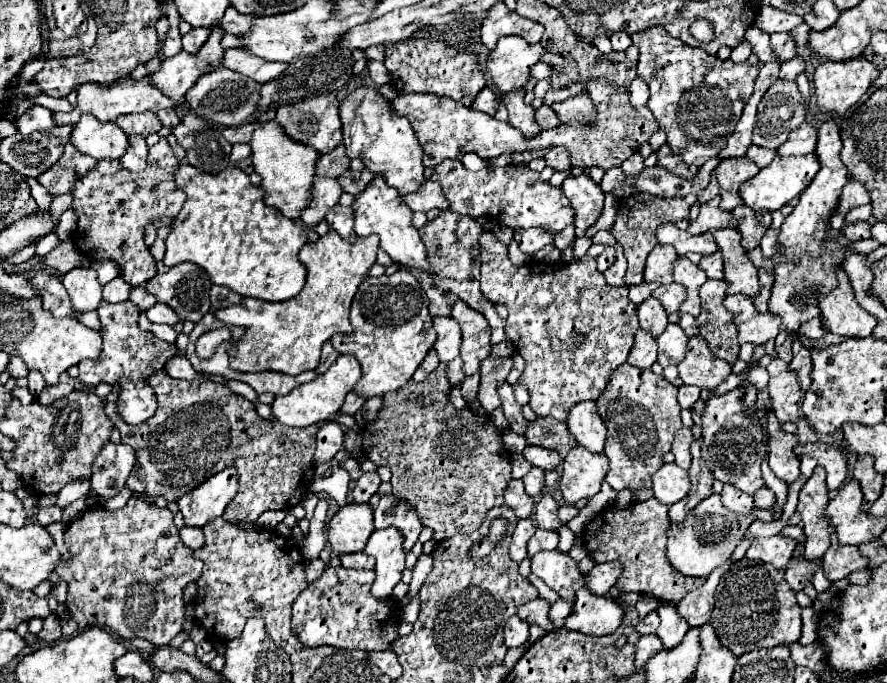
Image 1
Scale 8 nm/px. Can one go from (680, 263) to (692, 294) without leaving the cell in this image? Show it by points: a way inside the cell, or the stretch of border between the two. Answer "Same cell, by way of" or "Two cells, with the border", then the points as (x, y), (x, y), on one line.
Same cell, by way of (684, 275)

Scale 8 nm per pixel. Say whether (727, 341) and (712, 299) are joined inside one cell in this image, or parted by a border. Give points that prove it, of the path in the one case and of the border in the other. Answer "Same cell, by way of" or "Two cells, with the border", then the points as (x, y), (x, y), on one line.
Same cell, by way of (719, 321)

